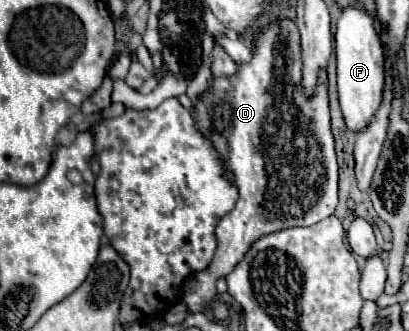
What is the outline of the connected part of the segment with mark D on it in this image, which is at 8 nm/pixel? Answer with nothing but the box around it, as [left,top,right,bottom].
[183,19,337,311]

